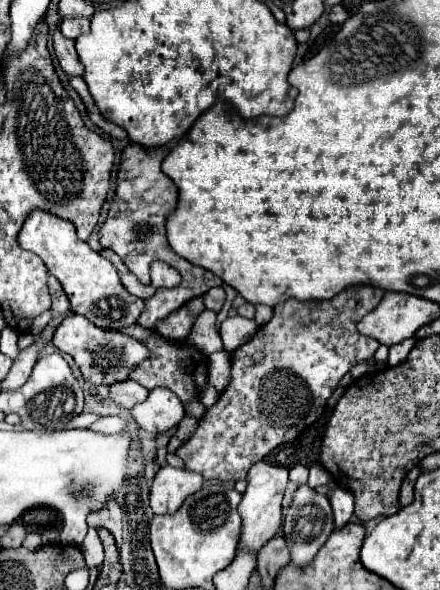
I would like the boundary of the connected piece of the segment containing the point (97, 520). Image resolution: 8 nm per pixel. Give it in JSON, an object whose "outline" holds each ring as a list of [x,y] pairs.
{"outline":[[[112,496],[106,500],[106,504],[100,510],[88,514],[88,526],[110,530],[116,538],[118,548],[120,548],[120,542],[122,542],[122,510]]]}

